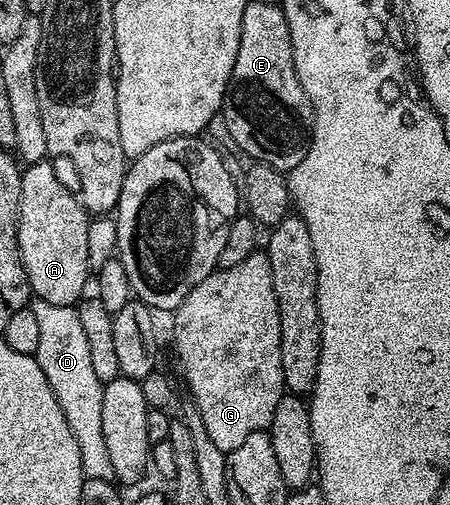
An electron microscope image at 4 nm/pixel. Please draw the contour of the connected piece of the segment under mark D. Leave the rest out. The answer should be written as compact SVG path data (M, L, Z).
M34 297L27 309L35 312L35 320L39 320L39 348L35 357L39 368L43 368L43 376L47 376L47 384L51 384L51 392L55 392L55 400L59 400L59 408L63 408L63 417L67 420L67 428L71 428L71 436L75 436L75 444L79 444L81 473L85 478L113 482L111 456L107 456L107 444L103 441L103 383L95 376L91 347L87 344L77 307L47 304L47 300Z

